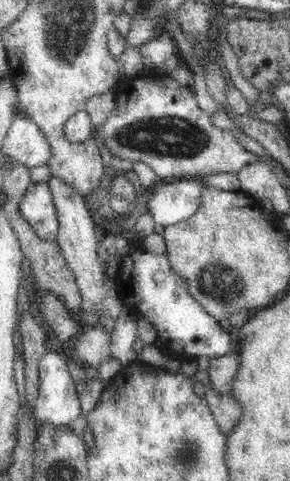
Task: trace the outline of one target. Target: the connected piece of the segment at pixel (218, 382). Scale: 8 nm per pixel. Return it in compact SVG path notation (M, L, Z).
M232 350L226 355L209 359L207 374L211 381L210 390L227 394L235 383L238 369L238 351Z

